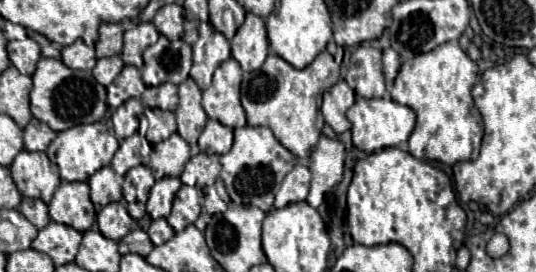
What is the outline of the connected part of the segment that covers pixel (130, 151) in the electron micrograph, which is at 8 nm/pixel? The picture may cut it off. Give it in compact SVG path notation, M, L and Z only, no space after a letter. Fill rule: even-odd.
M138 132L122 140L118 152L112 158L112 168L118 174L126 174L130 168L141 164L147 164L152 152L152 145Z

